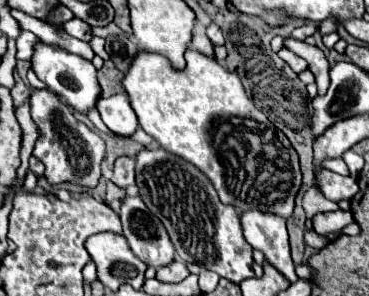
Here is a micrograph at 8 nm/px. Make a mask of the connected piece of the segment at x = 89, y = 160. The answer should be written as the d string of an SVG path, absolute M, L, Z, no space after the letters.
M31 89L31 117L37 125L39 139L33 155L45 163L45 177L49 183L75 181L83 187L95 187L101 177L101 161L105 157L103 139L85 123L75 119L75 111L49 89Z

